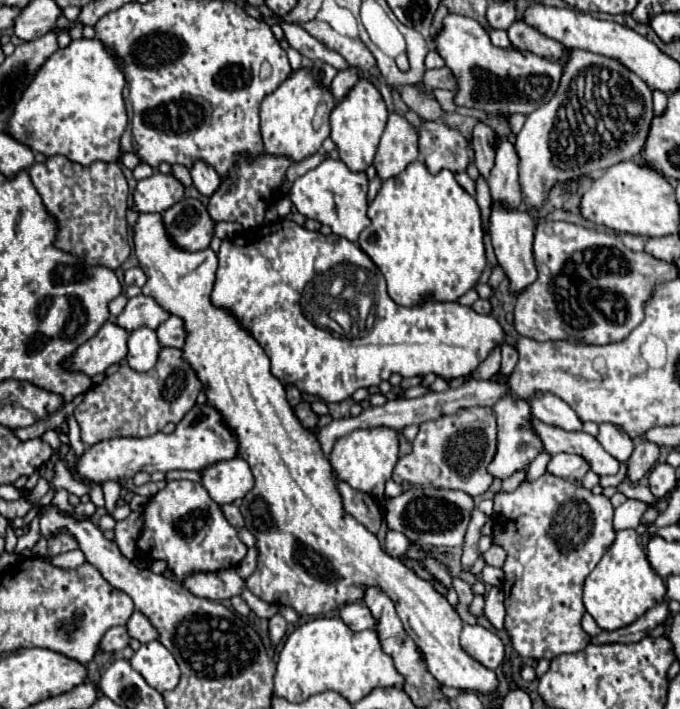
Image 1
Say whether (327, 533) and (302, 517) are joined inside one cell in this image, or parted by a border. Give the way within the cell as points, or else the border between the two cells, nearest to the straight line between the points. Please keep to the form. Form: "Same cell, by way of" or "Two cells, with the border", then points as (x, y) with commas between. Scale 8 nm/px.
Same cell, by way of (316, 519)

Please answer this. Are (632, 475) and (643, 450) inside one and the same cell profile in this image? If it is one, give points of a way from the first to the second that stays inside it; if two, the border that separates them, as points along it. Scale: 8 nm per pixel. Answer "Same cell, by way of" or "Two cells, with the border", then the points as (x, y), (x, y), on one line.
Same cell, by way of (634, 462)

